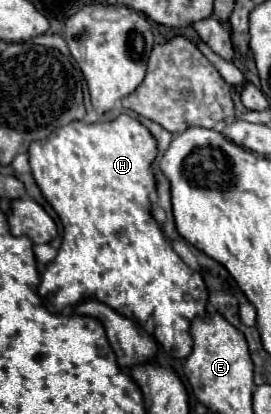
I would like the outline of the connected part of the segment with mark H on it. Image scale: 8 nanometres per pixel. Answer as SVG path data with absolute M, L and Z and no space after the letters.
M120 114L110 122L70 122L50 132L44 140L32 142L28 148L32 176L64 226L58 256L42 274L42 298L56 308L74 306L92 298L100 300L118 310L122 316L136 320L148 334L170 350L190 344L190 322L196 316L206 314L208 290L202 276L182 262L152 218L152 202L148 194L156 190L154 174L150 170L154 158L154 136L128 114Z

